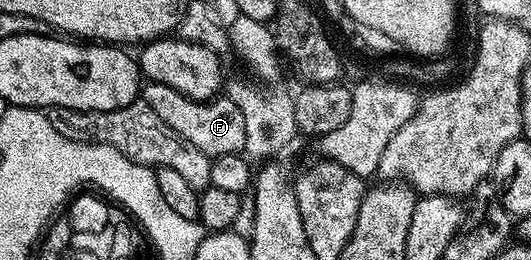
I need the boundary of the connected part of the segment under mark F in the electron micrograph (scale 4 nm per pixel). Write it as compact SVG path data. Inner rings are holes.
M151 81L142 87L142 102L145 107L154 109L161 121L166 121L174 133L178 133L190 145L202 149L209 157L217 155L238 155L245 150L246 120L238 105L230 98L217 97L206 103L199 103L196 99L178 93L178 89L170 89L170 85L162 85Z

